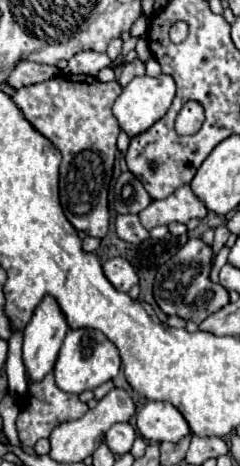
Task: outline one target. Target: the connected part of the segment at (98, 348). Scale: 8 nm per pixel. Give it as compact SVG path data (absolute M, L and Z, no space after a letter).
M75 329L67 333L61 345L57 363L53 367L53 375L59 389L63 389L65 393L79 395L83 391L95 391L105 381L111 381L119 373L119 367L121 367L121 357L117 353L117 347L101 331Z

